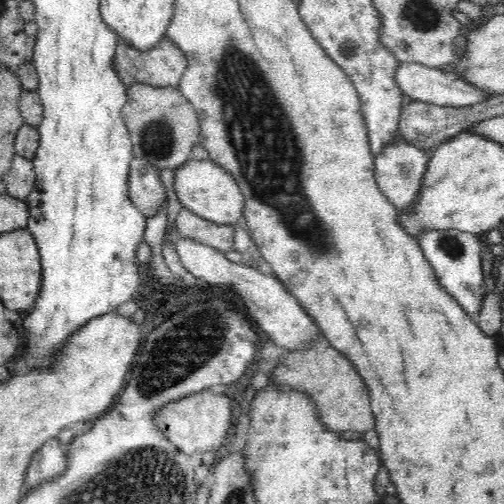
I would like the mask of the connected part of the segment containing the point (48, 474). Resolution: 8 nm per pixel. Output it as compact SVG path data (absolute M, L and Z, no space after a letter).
M58 437L42 444L42 448L34 453L25 474L21 497L24 498L31 491L45 482L58 478L68 466L66 446L60 444Z

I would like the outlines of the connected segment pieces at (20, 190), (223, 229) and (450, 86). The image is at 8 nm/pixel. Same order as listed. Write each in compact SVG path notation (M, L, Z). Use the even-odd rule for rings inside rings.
M16 153L10 170L4 174L2 181L6 183L7 193L11 197L26 200L37 182L32 160Z
M183 206L176 221L177 230L183 238L193 238L196 242L211 246L222 253L228 252L234 246L233 225L210 222Z
M400 62L400 66L396 68L396 83L402 89L403 94L408 94L414 101L435 104L436 106L470 106L470 104L478 104L491 98L490 93L484 93L482 89L474 85L470 85L464 77L460 77L458 73L450 69L430 68L416 62Z

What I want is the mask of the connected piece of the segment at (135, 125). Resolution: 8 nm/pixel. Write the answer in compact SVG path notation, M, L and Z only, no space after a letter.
M142 82L133 84L127 89L127 103L122 110L122 116L132 141L133 157L142 158L160 170L164 168L174 170L192 158L192 148L200 136L200 123L196 109L182 96L178 87L160 88Z

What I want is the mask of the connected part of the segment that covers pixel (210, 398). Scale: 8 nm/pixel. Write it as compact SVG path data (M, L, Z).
M207 389L174 403L158 408L155 422L168 441L176 445L184 454L199 454L217 451L231 426L235 425L232 417L232 402L222 389Z

